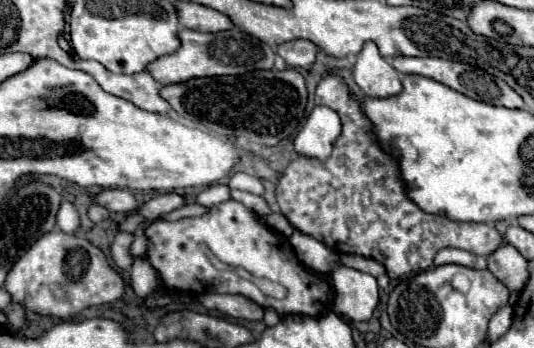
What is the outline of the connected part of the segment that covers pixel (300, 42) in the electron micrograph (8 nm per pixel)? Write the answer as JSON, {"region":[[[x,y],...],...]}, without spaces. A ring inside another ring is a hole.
{"region":[[[295,39],[295,41],[287,41],[277,45],[277,53],[287,61],[289,67],[311,67],[317,55],[317,47],[311,41],[305,39]]]}

